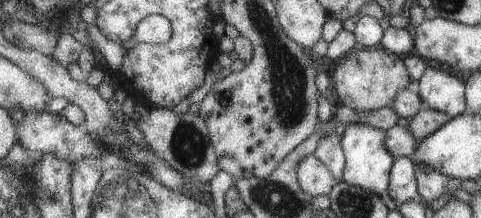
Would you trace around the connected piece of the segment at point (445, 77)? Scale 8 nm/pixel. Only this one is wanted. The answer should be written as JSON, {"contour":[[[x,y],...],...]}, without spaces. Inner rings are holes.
{"contour":[[[426,64],[414,90],[426,109],[446,113],[451,118],[465,111],[463,83],[455,75],[443,73],[430,64]]]}

